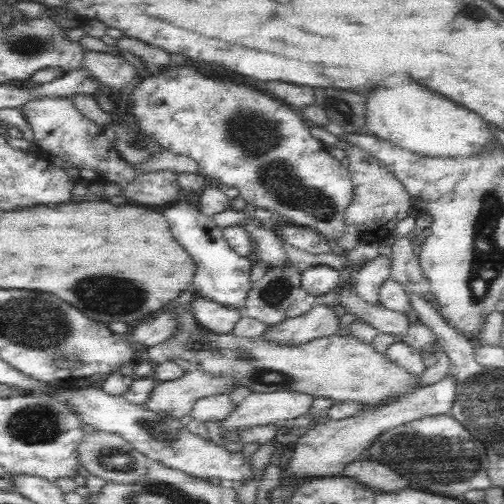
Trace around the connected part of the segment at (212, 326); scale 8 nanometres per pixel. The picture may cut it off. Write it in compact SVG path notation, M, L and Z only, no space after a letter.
M196 295L193 300L196 320L212 332L232 332L234 325L244 315L244 310L236 306L224 306L208 298Z

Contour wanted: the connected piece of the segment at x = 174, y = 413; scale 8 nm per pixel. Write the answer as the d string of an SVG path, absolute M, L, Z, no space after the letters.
M192 369L177 380L156 382L148 400L144 402L146 409L156 415L166 415L174 419L181 419L190 414L192 404L198 398L224 394L228 388L237 388L231 378L221 378L204 371Z

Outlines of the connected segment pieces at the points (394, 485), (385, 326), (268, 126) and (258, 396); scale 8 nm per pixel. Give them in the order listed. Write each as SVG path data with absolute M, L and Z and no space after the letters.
M360 456L353 460L342 472L344 476L356 478L358 482L364 482L372 490L400 490L408 486L408 480L398 476L393 468L366 456Z
M344 289L340 295L334 294L336 294L336 291L317 297L310 296L309 300L313 303L327 304L332 307L341 302L346 306L347 312L356 314L358 320L370 324L380 334L390 334L390 336L398 338L397 341L406 340L409 327L408 315L388 310L380 304L373 307L368 306L356 295L355 290Z
M171 65L153 70L132 90L132 115L140 128L160 146L185 154L198 166L198 173L238 188L242 200L258 208L278 212L283 223L311 228L328 240L338 239L344 231L344 212L352 200L352 181L343 162L328 153L328 147L312 138L301 116L278 104L269 96L228 80L212 80L194 68Z
M278 391L250 393L221 422L219 430L256 426L256 424L285 424L308 413L315 396L303 392Z

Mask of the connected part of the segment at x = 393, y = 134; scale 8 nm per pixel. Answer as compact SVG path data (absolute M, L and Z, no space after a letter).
M410 76L384 78L365 100L364 133L395 146L434 157L468 157L494 140L488 124L478 114L442 98Z

